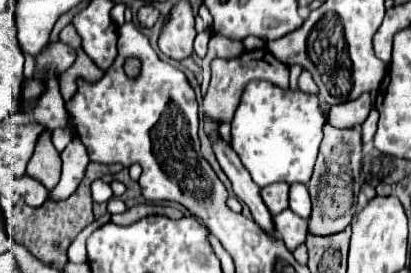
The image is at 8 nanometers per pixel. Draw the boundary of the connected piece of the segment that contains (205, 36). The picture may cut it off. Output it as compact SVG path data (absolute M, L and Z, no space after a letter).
M205 30L205 32L197 34L197 38L195 38L195 54L197 54L199 58L203 58L203 56L207 54L209 38L211 38L211 32L209 32L209 30Z

